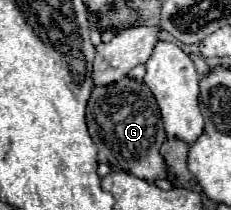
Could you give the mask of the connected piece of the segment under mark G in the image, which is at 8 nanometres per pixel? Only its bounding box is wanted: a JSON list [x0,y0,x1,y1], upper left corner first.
[87,78,167,180]

